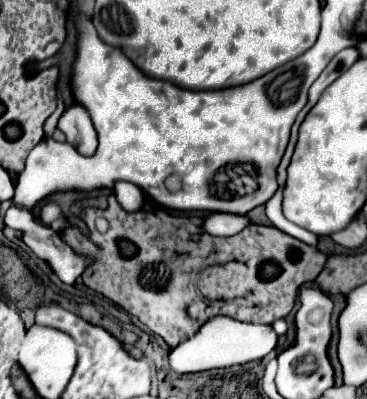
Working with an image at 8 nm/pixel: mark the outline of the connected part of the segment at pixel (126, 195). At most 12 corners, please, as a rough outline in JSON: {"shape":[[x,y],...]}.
{"shape":[[117,182],[115,196],[129,212],[141,208],[143,194],[131,182]]}

